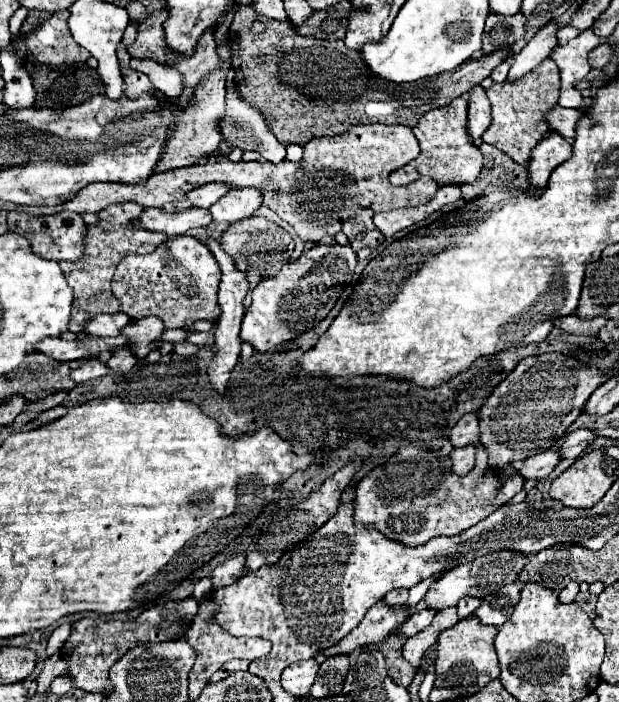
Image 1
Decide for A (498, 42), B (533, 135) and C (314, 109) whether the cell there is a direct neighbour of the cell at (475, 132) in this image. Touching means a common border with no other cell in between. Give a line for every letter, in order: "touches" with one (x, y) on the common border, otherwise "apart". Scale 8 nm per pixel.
A: apart
B: touches (490, 112)
C: touches (473, 87)

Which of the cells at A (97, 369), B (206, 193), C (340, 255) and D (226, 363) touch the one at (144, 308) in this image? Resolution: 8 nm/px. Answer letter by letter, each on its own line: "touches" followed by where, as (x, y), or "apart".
A: apart
B: apart
C: apart
D: touches (219, 281)

